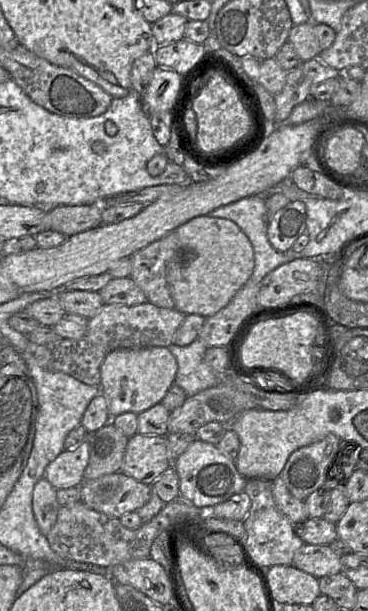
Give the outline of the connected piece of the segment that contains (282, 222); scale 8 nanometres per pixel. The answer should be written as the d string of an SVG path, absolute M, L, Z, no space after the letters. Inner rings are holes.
M292 201L275 213L268 224L268 240L271 246L286 252L299 236L306 232L306 207L304 201Z

